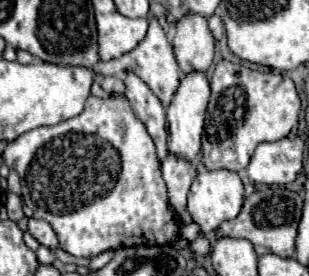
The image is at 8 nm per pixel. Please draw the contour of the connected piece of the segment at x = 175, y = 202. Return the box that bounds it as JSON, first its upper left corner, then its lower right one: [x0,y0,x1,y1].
[162,154,196,224]

